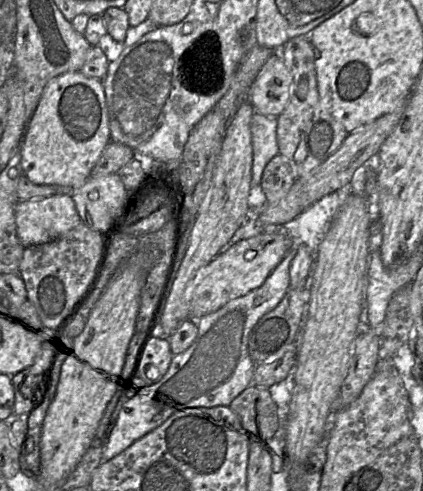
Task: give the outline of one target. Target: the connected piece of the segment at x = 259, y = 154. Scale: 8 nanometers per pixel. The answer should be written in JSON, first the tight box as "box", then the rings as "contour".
{"box":[251,111,279,184],"contour":[[[254,111],[251,119],[253,165],[251,184],[261,183],[266,164],[279,153],[277,117]]]}

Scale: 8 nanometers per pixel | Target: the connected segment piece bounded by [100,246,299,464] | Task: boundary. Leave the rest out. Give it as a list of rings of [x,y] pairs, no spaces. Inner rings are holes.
[[[292,246],[259,287],[229,301],[217,311],[201,318],[198,334],[190,347],[174,355],[170,365],[164,372],[151,374],[140,386],[133,398],[121,408],[115,421],[112,421],[109,432],[104,438],[100,464],[104,464],[120,455],[189,405],[201,401],[230,404],[243,390],[252,384],[256,363],[249,353],[249,335],[259,319],[273,310],[289,291],[290,266],[298,248],[299,246]]]

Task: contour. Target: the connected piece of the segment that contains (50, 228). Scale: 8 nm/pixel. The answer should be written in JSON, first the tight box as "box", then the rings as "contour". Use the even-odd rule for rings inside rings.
{"box":[15,191,83,247],"contour":[[[69,191],[38,200],[19,200],[15,207],[15,221],[17,236],[24,247],[51,242],[83,222]]]}

